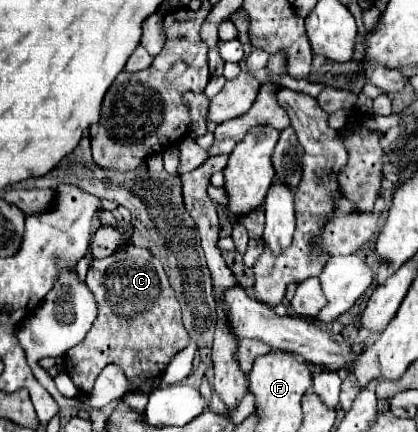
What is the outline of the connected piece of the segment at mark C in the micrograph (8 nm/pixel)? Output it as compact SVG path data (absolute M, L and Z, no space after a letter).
M130 246L130 248L122 248L120 252L104 258L104 260L94 260L88 268L86 284L90 286L90 290L96 296L100 314L98 314L98 320L94 322L92 330L86 334L86 338L80 344L76 344L74 348L70 348L70 352L66 352L66 356L64 356L64 372L72 378L72 382L76 384L76 388L82 394L90 394L90 390L94 388L94 380L108 364L120 366L124 370L130 386L138 388L148 378L162 376L166 366L170 364L170 360L180 350L184 350L188 346L190 338L188 338L182 318L180 318L180 302L176 300L174 290L168 284L168 276L164 272L160 260L156 256L152 256L146 248Z

